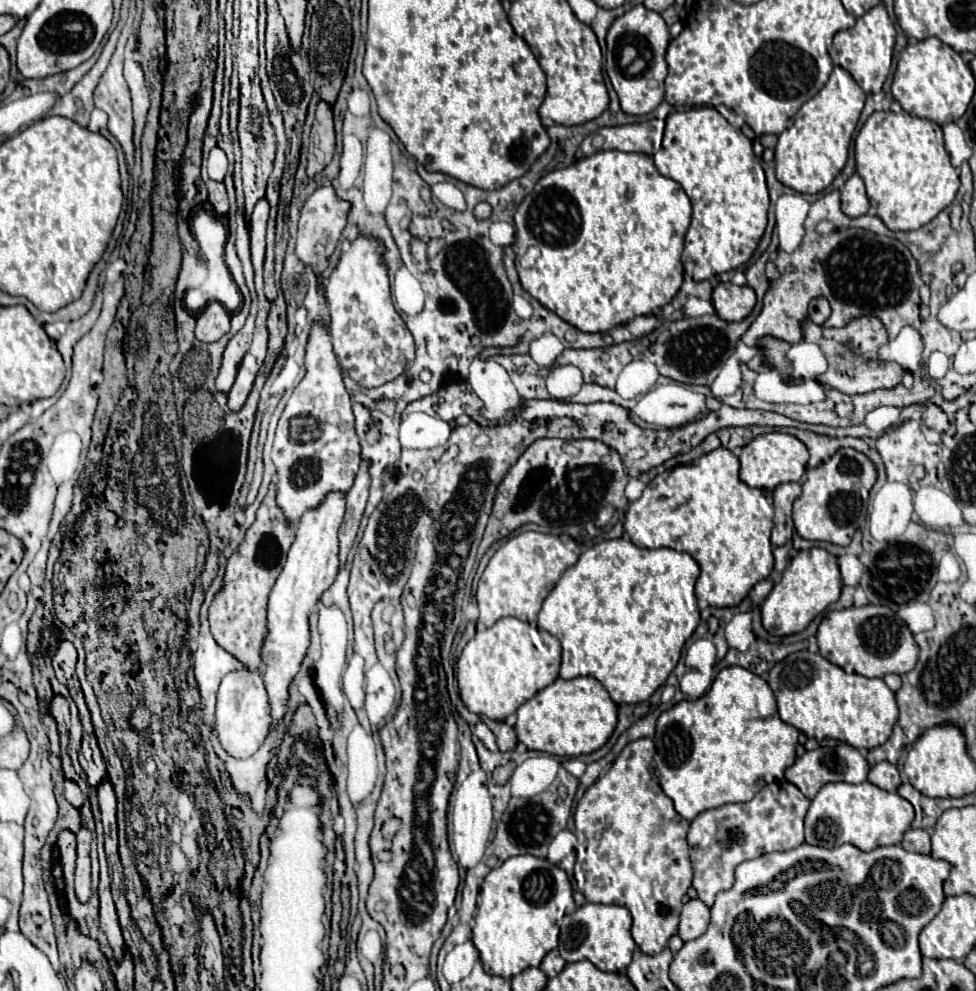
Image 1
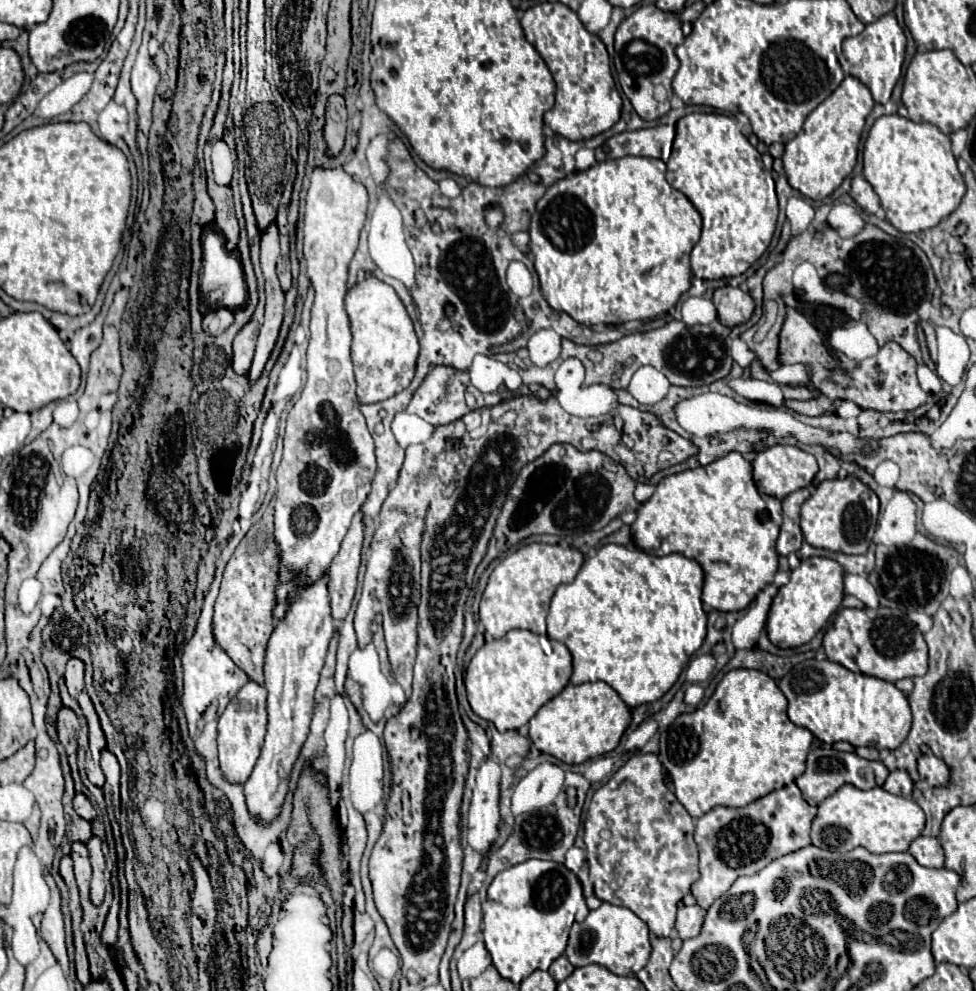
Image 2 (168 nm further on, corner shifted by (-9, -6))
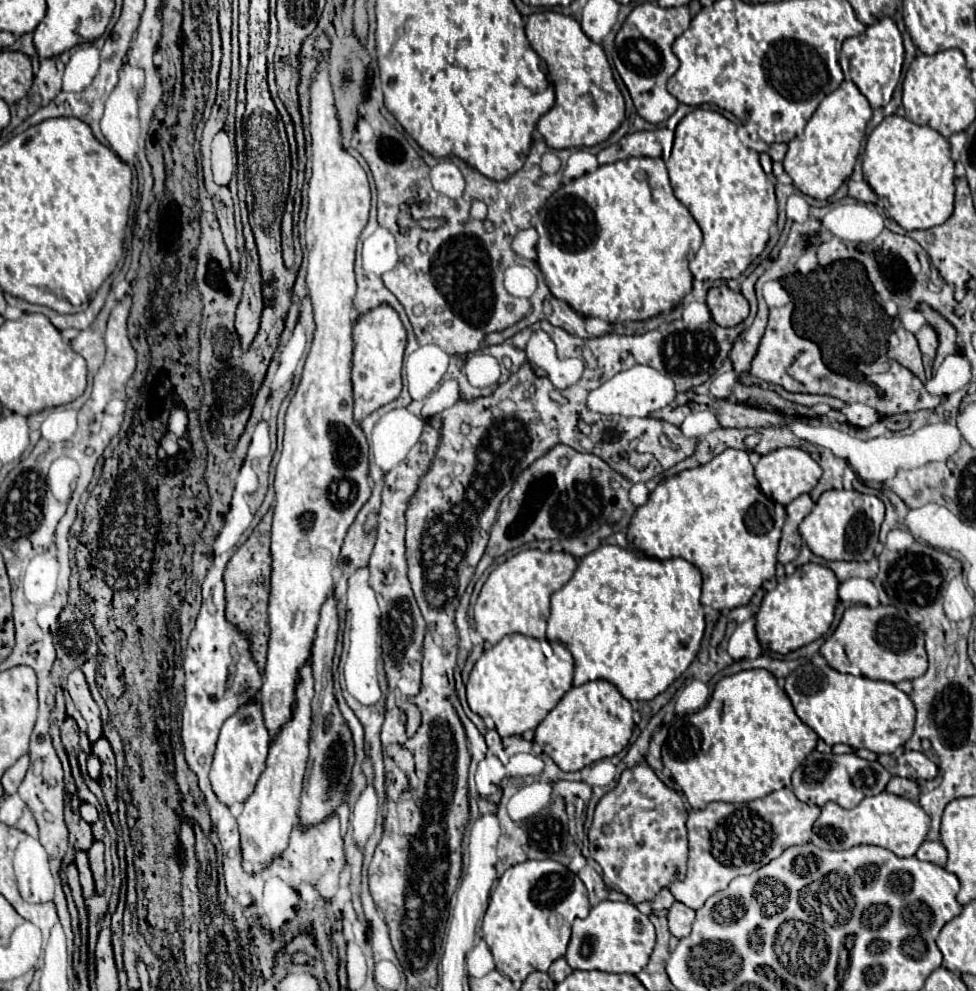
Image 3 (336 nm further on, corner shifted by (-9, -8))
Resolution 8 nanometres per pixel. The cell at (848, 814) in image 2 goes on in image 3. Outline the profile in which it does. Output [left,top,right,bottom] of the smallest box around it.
[811,792,929,856]

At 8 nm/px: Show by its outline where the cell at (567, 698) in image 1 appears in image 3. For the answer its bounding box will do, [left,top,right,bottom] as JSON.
[535,680,633,772]

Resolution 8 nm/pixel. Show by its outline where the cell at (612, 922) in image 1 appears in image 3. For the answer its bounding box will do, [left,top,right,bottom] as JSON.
[565,900,655,974]

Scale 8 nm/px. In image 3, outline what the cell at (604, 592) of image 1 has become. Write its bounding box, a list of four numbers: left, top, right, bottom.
[547,544,705,702]

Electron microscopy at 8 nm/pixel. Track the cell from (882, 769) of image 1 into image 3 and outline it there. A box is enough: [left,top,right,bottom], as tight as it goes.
[885,776,919,802]

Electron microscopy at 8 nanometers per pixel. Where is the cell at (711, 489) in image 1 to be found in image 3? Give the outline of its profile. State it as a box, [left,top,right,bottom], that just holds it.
[627,450,785,610]

